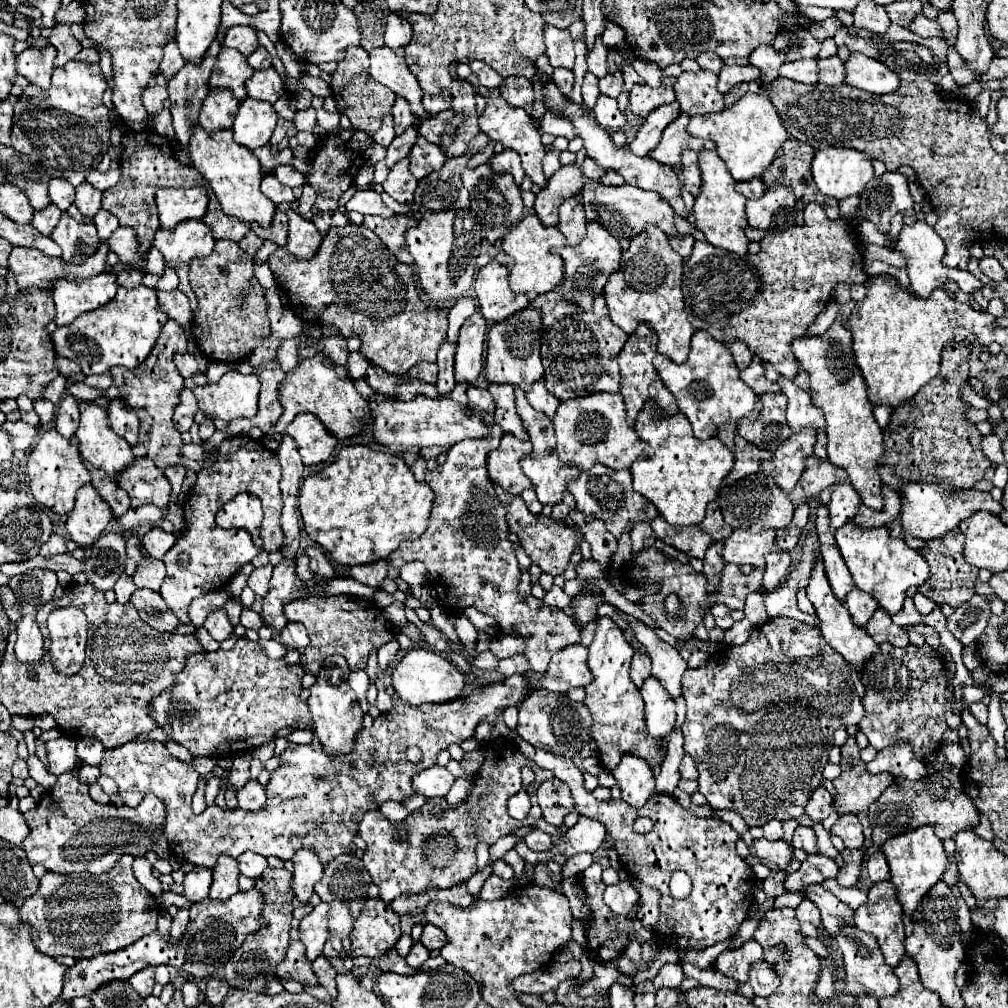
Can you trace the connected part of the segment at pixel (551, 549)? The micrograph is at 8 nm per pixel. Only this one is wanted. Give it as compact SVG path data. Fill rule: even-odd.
M496 486L496 494L500 498L500 502L504 504L506 512L508 512L508 524L510 524L510 532L516 532L520 538L520 544L524 548L524 552L530 556L530 560L534 564L538 564L542 568L542 572L558 576L566 570L570 556L576 548L576 536L574 532L564 524L564 522L556 522L552 518L546 516L534 516L528 512L528 508L524 506L524 500L520 496L512 496L506 494L504 490L500 490L500 486Z

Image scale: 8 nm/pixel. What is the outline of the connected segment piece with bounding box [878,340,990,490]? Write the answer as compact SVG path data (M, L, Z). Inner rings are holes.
M964 340L960 348L962 352L946 348L942 354L940 374L932 378L932 382L928 382L916 394L916 398L912 398L912 406L902 406L892 412L890 426L884 430L886 452L878 464L878 474L882 476L882 482L886 486L894 486L896 490L904 482L938 482L948 486L972 488L978 480L984 478L986 470L990 468L990 462L988 458L984 458L980 448L982 434L976 430L974 424L964 420L964 408L968 404L962 402L958 394L964 376L968 374L968 354L972 354L968 346L972 344ZM958 360L964 360L964 364L958 366Z

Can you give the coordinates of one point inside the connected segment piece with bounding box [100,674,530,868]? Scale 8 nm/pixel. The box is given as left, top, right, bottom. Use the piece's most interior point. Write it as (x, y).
(316, 802)

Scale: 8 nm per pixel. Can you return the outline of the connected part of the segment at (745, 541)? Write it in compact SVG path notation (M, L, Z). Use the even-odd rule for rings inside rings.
M734 530L730 538L724 540L724 560L736 566L750 564L754 568L764 568L764 558L774 550L776 530L762 530L758 534L748 534L744 530Z

